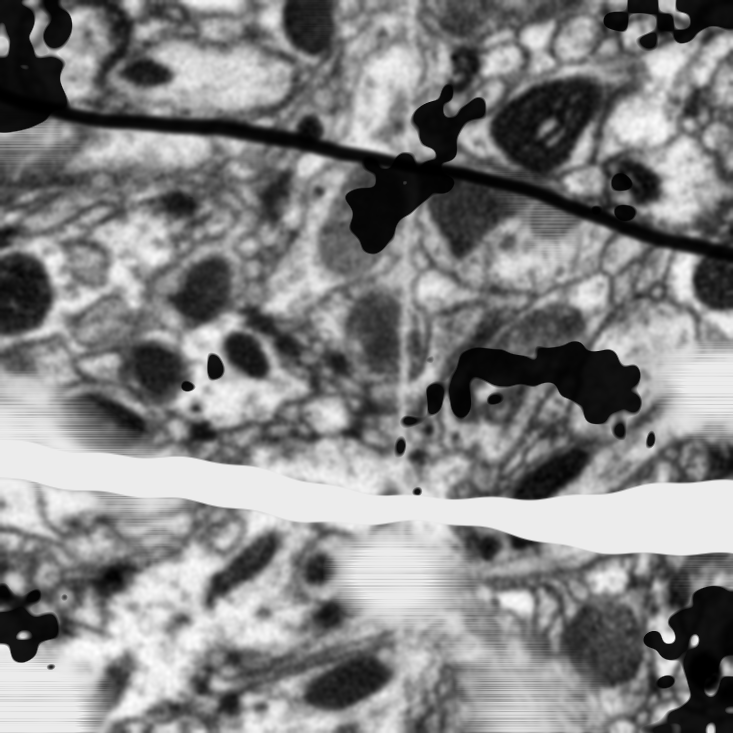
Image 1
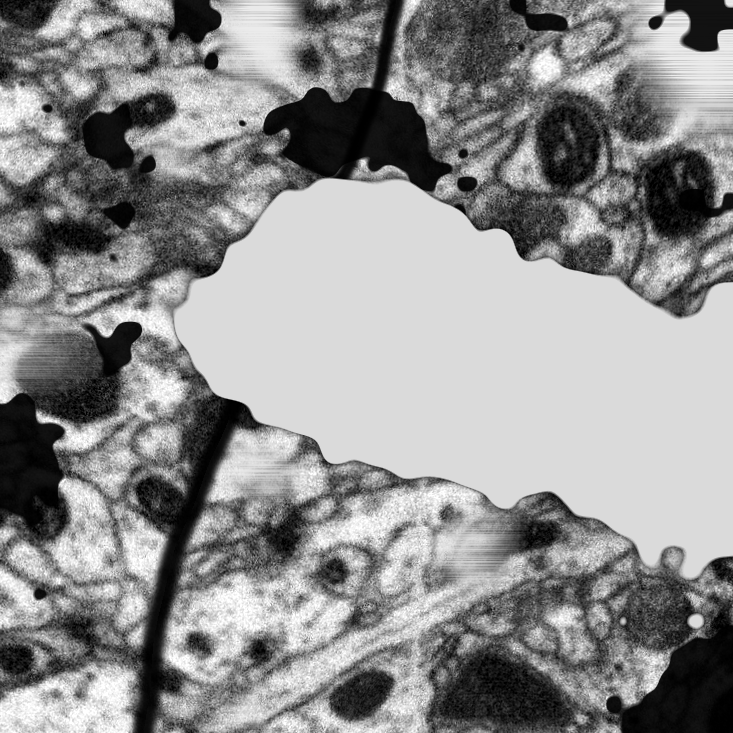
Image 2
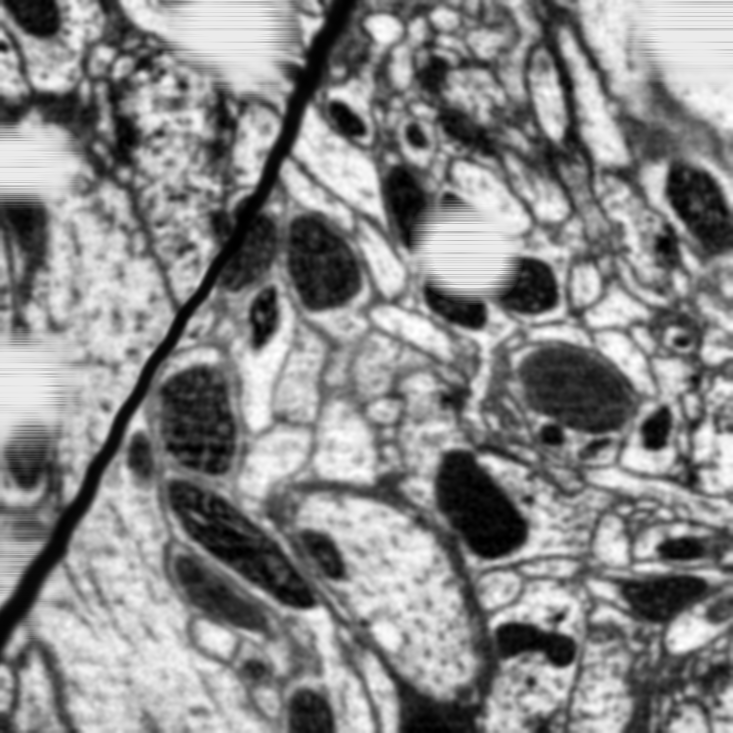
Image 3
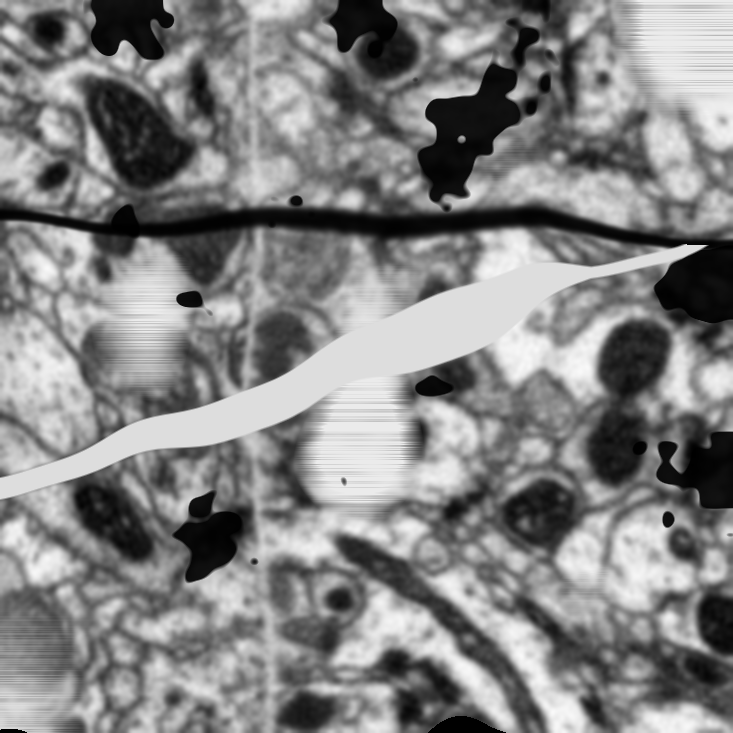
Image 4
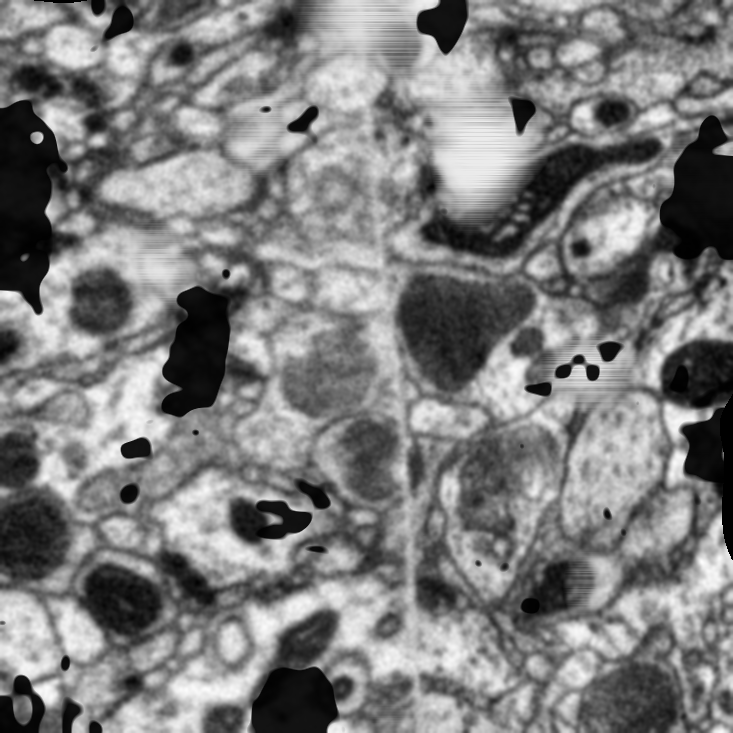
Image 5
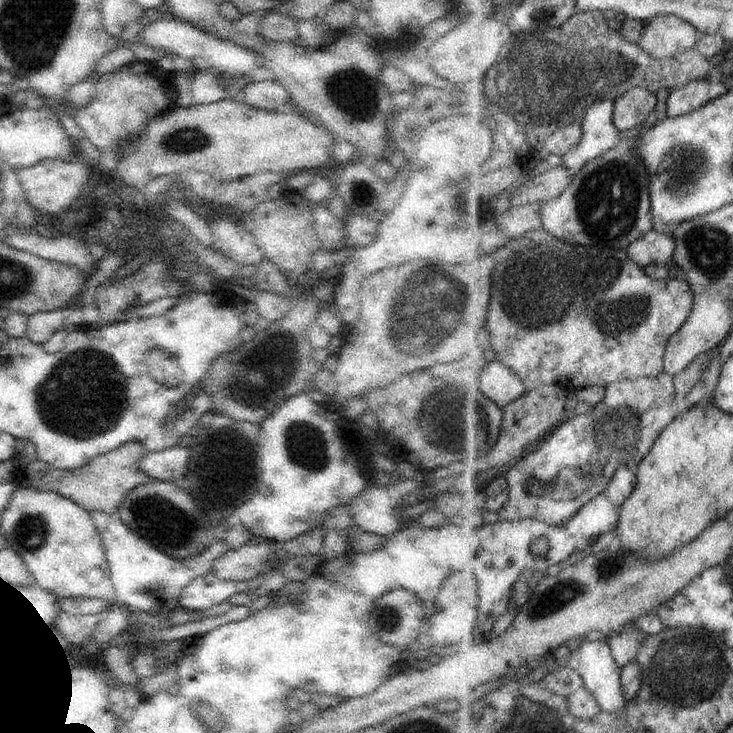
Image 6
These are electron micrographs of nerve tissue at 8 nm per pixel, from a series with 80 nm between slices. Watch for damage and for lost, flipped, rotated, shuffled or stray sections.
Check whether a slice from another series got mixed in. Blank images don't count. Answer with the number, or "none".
3

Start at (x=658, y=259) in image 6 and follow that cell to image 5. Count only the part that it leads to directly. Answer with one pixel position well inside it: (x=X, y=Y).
(x=545, y=264)

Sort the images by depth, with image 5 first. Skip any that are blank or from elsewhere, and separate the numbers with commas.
5, 4, 1, 6, 2

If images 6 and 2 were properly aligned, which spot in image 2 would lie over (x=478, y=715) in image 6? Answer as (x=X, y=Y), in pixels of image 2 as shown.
(x=429, y=656)

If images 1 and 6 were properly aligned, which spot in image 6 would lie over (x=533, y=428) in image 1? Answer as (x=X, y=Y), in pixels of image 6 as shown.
(x=593, y=515)

